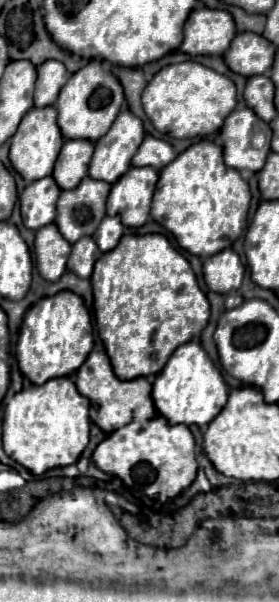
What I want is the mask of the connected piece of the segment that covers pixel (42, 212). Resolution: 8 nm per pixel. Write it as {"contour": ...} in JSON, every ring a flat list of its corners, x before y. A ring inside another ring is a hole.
{"contour":[[52,176,28,184,20,196,24,226,30,230,38,230,46,224,52,224,56,216,58,196,60,196,60,188]]}

